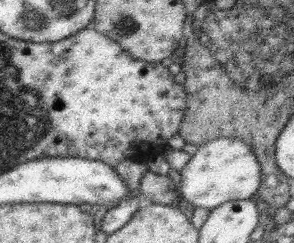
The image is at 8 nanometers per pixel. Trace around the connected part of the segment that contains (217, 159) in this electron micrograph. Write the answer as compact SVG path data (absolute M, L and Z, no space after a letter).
M235 136L216 137L216 140L199 145L196 154L181 170L178 196L189 202L191 209L199 206L211 211L231 200L251 199L260 188L261 174L256 148L251 148Z

